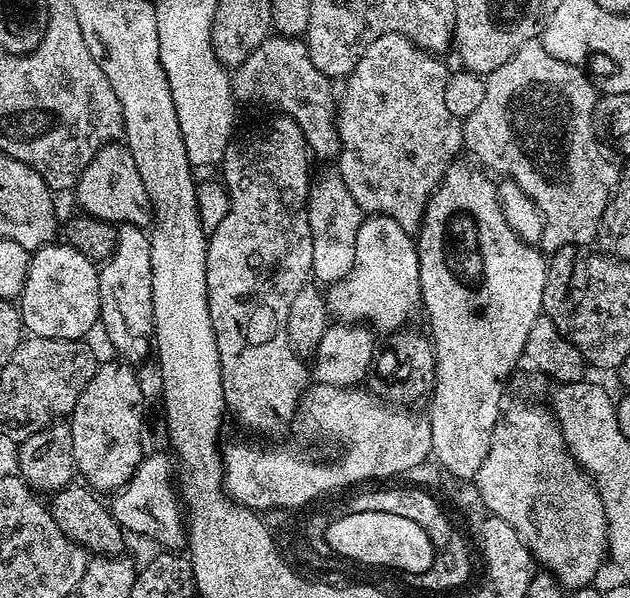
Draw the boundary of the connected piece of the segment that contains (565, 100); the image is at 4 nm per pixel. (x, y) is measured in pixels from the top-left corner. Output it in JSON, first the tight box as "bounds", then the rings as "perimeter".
{"bounds":[462,40,614,252],"perimeter":[[[533,40],[527,42],[514,56],[510,56],[510,60],[506,60],[506,64],[502,64],[502,68],[498,68],[493,74],[484,78],[484,83],[486,84],[484,97],[477,110],[470,112],[470,116],[463,119],[462,122],[464,128],[463,149],[465,151],[469,150],[477,158],[475,161],[485,171],[491,172],[493,175],[509,174],[516,181],[517,188],[526,197],[533,198],[536,201],[536,206],[540,209],[541,216],[544,217],[544,239],[538,242],[539,249],[544,252],[551,252],[563,246],[577,245],[581,248],[587,247],[587,242],[591,243],[595,239],[597,232],[600,231],[600,221],[606,212],[609,200],[612,199],[614,189],[613,183],[596,182],[596,166],[600,166],[604,162],[603,156],[600,155],[600,146],[596,143],[598,126],[594,121],[594,115],[598,110],[598,93],[596,94],[595,84],[580,70],[583,69],[577,63],[558,60],[558,56],[550,56],[550,52],[544,50],[543,41]]]}

